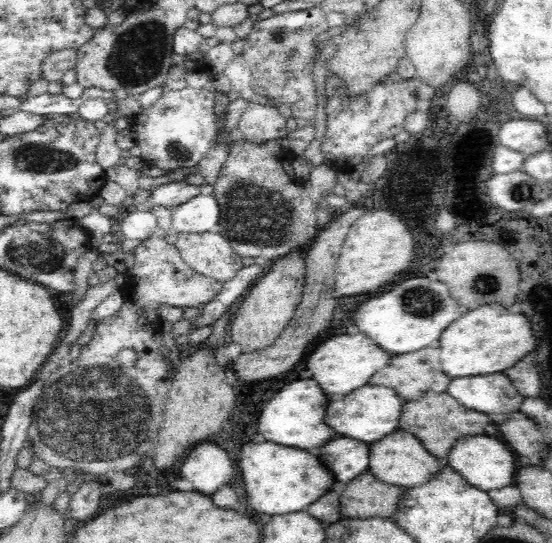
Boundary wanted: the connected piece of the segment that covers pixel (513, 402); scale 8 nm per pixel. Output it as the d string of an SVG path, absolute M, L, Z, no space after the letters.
M494 373L452 379L446 392L466 408L486 414L520 412L525 398L508 376Z

